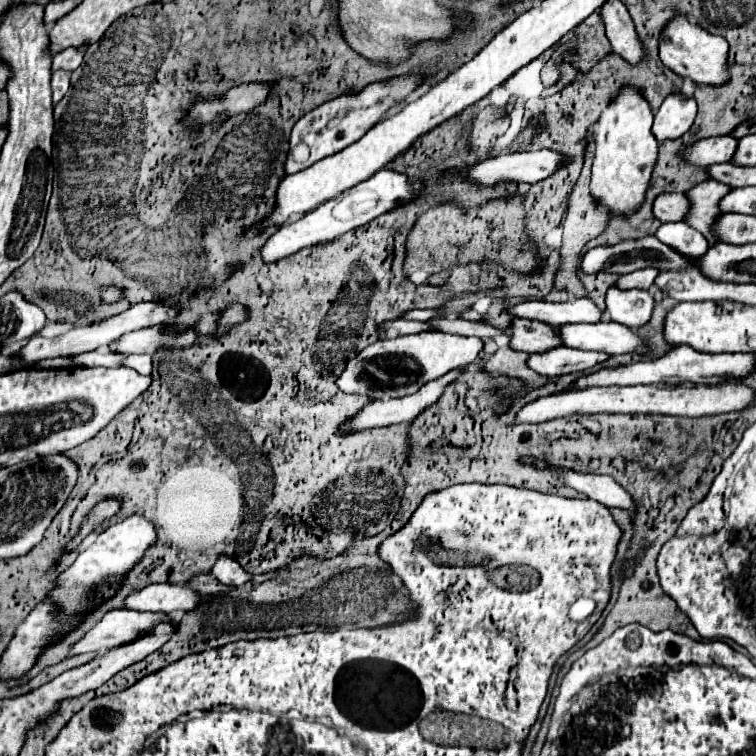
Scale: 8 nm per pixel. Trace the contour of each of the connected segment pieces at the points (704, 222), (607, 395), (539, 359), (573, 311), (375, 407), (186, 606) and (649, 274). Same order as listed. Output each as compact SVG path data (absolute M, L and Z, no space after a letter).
M706 180L706 182L694 186L694 192L686 192L686 196L690 196L690 202L694 204L694 208L690 208L690 216L686 216L684 222L690 224L692 228L698 228L710 246L720 242L718 236L714 234L714 224L716 224L718 216L722 216L722 210L718 204L730 190L732 188L722 182Z
M720 384L720 386L674 386L674 388L660 388L660 386L594 386L586 390L564 392L548 398L538 398L526 404L516 422L546 422L552 418L562 418L568 414L598 414L598 412L622 412L622 414L664 414L664 416L686 416L686 418L700 418L700 416L714 416L724 412L740 412L754 404L754 388L746 384Z
M568 346L554 348L554 352L544 352L542 356L530 356L528 366L540 376L562 376L572 372L584 372L600 362L606 362L610 356L602 352L584 352Z
M576 298L562 304L552 304L546 300L528 300L516 304L510 312L518 318L534 318L554 326L608 320L608 312L600 310L590 298Z
M466 366L450 370L446 376L432 380L430 384L424 384L418 392L402 398L392 400L376 400L370 402L368 408L358 412L358 418L348 420L342 430L362 430L362 428L374 428L374 426L390 426L398 422L412 422L418 414L422 414L426 408L434 406L438 398L442 396L444 388L452 382L456 382L466 372Z
M150 584L126 598L126 608L138 612L190 612L202 604L202 594L178 584Z
M644 268L644 270L636 270L632 274L622 274L616 282L618 288L630 290L630 288L640 288L640 290L648 290L654 284L654 278L658 276L658 270L654 268Z

